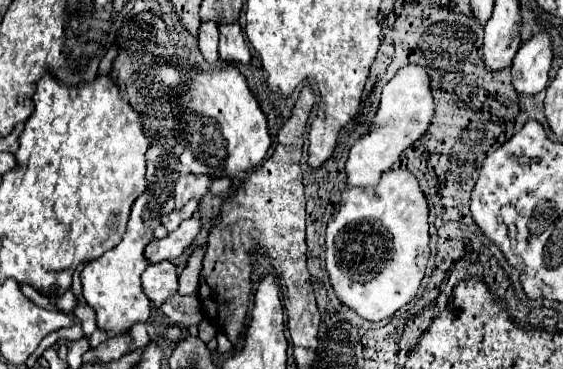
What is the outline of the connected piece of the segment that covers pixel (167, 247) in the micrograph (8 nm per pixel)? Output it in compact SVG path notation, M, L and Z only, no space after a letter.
M189 219L181 223L181 229L169 233L165 239L153 239L149 243L149 247L145 249L145 255L149 257L151 263L159 263L159 261L173 261L175 257L179 257L189 245L193 245L193 241L197 239L197 235L201 233L201 219Z

